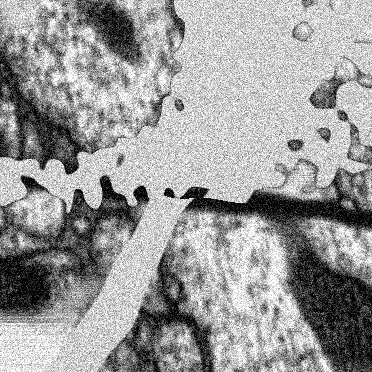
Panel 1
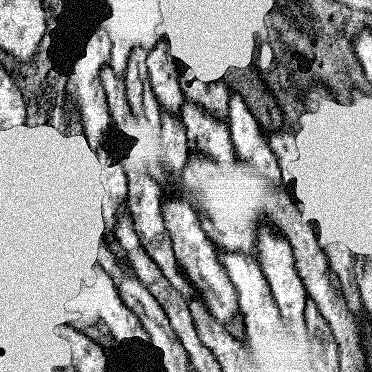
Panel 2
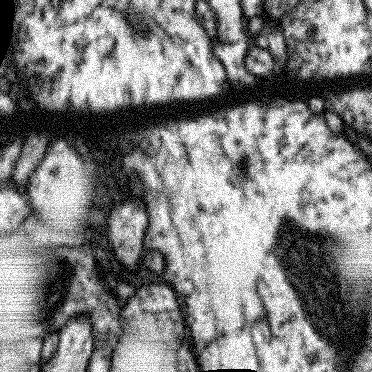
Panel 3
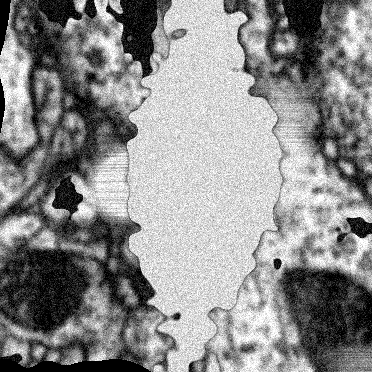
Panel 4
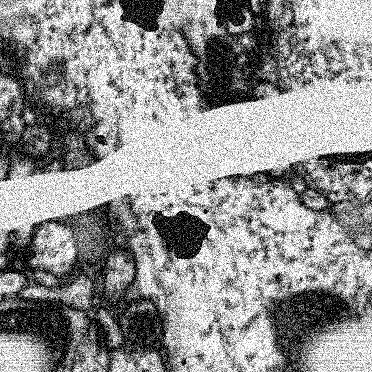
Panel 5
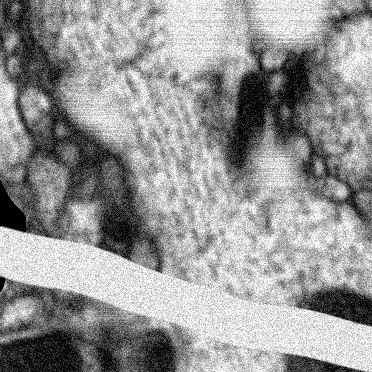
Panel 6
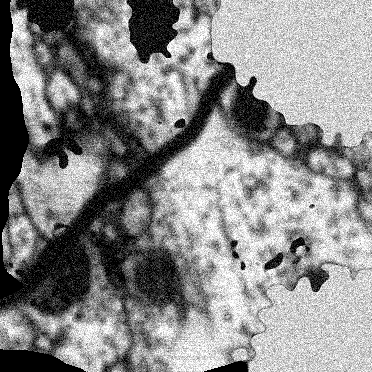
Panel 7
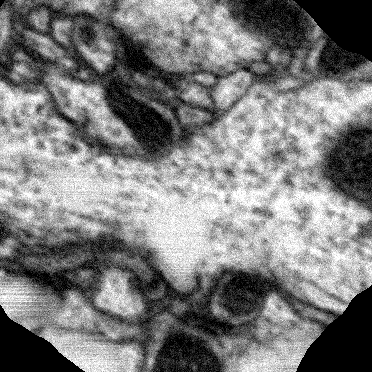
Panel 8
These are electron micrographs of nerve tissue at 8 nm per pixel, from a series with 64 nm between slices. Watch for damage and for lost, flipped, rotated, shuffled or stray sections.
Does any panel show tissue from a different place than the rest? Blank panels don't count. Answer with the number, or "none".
2

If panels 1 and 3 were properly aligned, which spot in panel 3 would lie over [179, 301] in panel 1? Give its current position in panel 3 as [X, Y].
[160, 271]

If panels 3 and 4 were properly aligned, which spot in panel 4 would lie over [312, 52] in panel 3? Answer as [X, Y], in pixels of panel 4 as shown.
[334, 43]

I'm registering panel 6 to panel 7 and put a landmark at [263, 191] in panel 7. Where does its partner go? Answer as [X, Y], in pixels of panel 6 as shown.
[267, 233]

